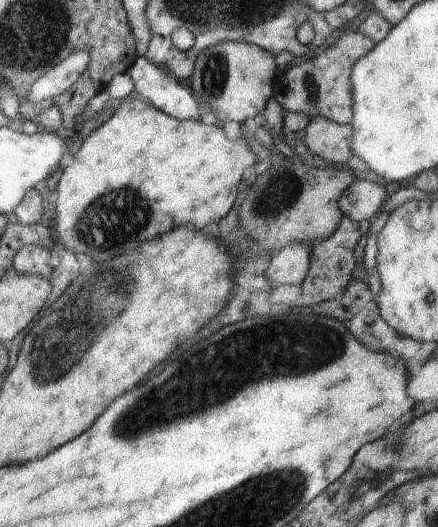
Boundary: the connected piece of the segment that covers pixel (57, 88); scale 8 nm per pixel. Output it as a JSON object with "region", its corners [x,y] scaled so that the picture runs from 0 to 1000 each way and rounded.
{"region":[[[201,91],[167,95],[132,123],[112,131],[68,163],[64,188],[71,194],[87,195],[144,178],[180,152],[185,140],[199,129],[203,112]]]}

